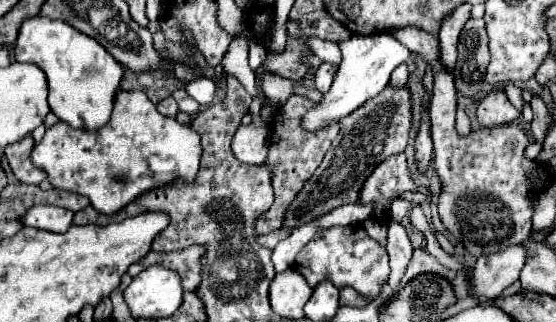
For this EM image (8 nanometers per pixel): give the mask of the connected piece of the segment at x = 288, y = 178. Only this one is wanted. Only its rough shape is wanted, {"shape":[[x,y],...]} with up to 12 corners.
{"shape":[[290,96],[274,114],[270,154],[274,204],[258,234],[282,226],[290,202],[340,132],[302,130],[316,102]]}

